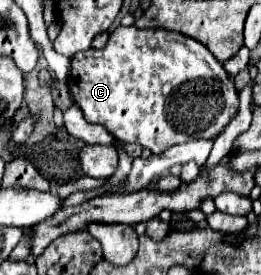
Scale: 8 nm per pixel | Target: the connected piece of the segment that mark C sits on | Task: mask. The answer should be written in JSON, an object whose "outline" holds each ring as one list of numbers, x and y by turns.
{"outline":[[116,27,110,33,104,49,90,47,84,53,72,57,70,69,70,93,76,105,82,109,84,119,106,127,118,141,140,143,152,153,164,153,176,143,190,139,212,139,222,133,228,121,238,111,238,91,232,77,224,71,222,63,200,41,166,31,166,29,138,29]]}

